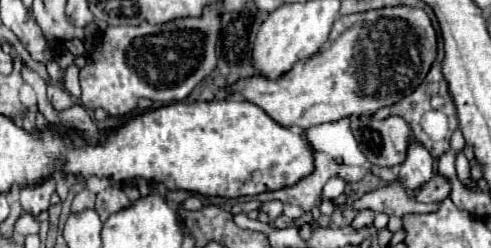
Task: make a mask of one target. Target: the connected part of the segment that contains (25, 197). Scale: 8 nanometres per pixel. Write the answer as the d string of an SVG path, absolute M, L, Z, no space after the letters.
M49 176L41 184L23 186L19 202L21 202L23 210L27 210L29 214L35 216L49 208L49 198L53 192L55 192L55 176Z

